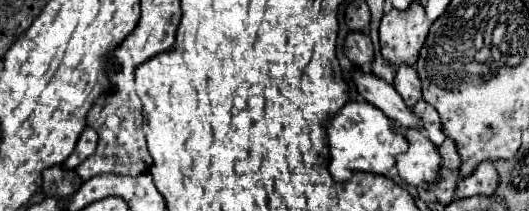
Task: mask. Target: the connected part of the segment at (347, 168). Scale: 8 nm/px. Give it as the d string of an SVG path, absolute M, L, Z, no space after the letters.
M347 102L327 126L329 172L337 182L345 182L345 172L371 172L387 176L395 166L395 156L407 150L407 140L393 132L393 122L373 104Z

